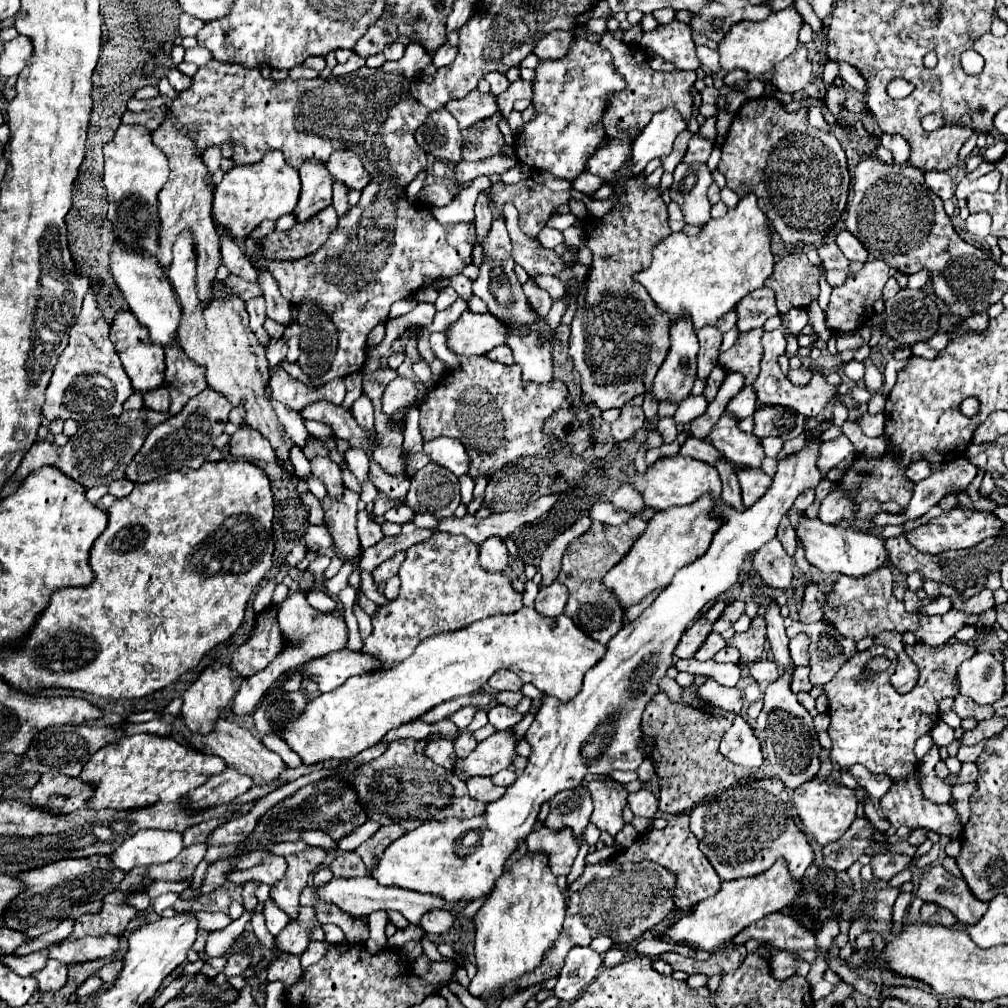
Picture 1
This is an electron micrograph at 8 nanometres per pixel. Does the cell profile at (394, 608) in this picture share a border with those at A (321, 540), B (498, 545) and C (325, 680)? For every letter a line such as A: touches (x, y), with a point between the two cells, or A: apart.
A: apart
B: touches (483, 567)
C: touches (372, 657)

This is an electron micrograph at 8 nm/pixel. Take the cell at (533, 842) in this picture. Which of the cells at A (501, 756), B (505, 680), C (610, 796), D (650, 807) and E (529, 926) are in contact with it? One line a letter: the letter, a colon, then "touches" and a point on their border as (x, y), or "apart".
A: apart
B: apart
C: apart
D: apart
E: touches (546, 861)

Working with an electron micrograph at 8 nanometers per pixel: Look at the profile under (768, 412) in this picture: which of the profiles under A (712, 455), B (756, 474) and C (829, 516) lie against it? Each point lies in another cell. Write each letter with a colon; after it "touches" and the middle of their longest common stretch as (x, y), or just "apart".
A: apart
B: apart
C: apart

